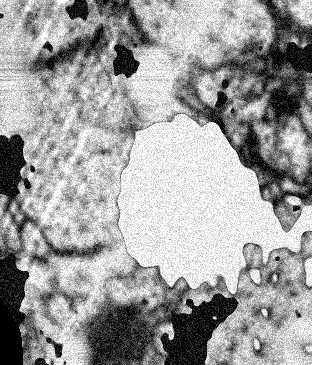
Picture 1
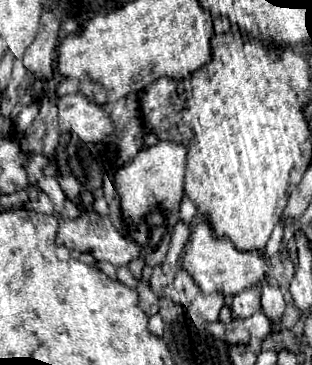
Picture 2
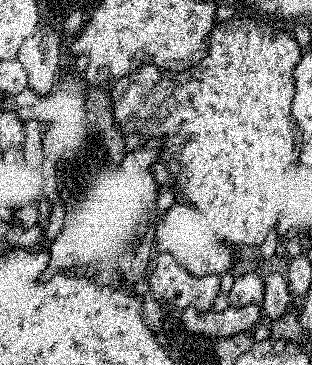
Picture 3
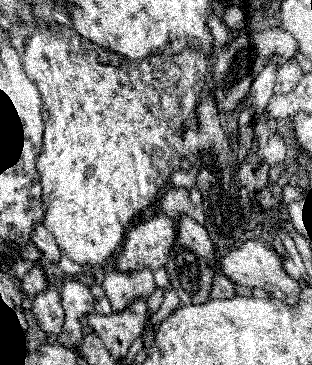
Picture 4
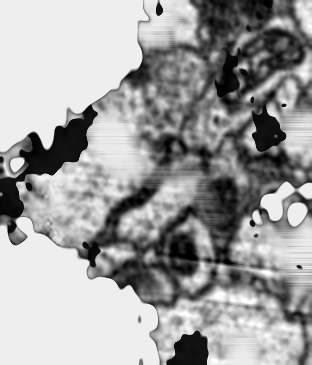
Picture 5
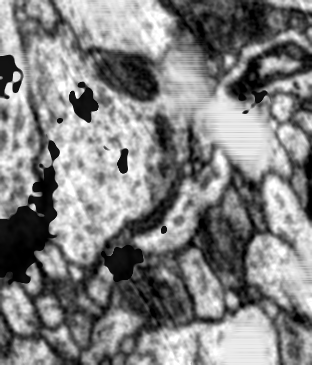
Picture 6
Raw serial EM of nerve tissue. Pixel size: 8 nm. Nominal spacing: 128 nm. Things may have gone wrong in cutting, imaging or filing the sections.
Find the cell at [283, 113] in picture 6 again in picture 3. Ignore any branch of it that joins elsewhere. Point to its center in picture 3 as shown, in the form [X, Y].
[7, 76]

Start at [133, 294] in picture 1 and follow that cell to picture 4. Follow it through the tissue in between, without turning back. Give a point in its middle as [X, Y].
[122, 288]

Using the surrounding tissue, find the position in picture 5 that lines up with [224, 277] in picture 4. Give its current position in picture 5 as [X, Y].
[217, 251]

